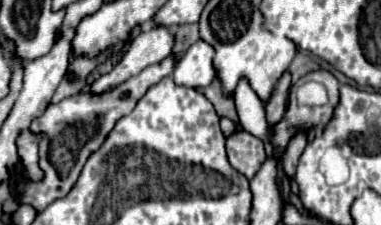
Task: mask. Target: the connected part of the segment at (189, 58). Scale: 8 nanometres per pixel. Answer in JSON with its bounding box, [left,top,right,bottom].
[173,39,217,89]

